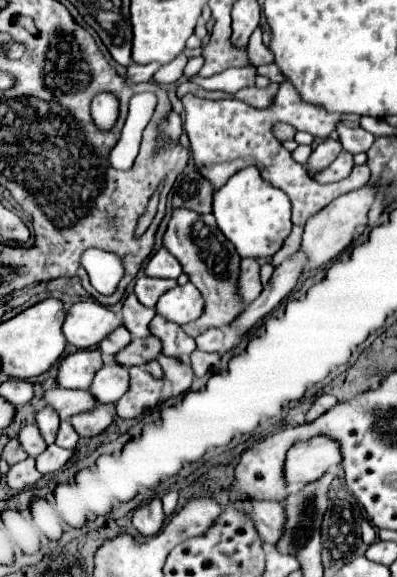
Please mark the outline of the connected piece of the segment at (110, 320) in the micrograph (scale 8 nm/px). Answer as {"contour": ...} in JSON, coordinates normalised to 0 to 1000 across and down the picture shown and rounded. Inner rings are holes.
{"contour":[[[214,520],[179,530],[169,541],[159,579],[174,596],[194,603],[229,603],[244,600],[285,568],[305,565],[305,551],[280,541],[270,530]]]}

